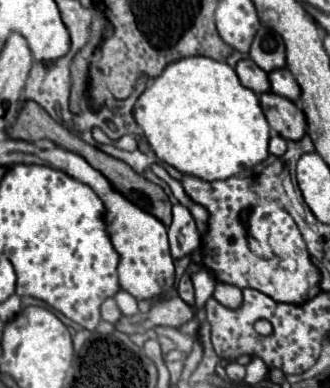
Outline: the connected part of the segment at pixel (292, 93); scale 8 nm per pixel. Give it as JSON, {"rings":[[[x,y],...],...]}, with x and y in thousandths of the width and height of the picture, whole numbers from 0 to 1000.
{"rings":[[[839,178],[839,183],[815,188],[815,209],[821,209],[821,235],[827,240],[839,240],[852,250],[870,250],[882,260],[900,260],[912,250],[912,224],[870,178]]]}

